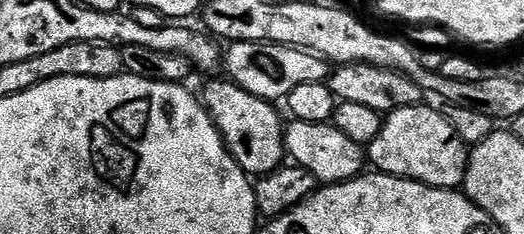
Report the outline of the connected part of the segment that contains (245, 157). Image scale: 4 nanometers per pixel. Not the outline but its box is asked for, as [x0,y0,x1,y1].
[199,79,286,178]

